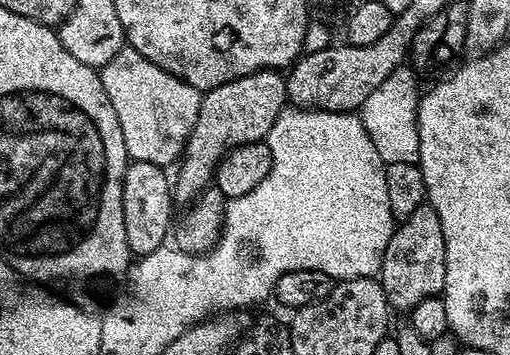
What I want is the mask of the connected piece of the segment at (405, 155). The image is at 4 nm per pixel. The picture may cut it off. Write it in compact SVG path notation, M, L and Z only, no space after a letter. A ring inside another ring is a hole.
M409 66L396 68L391 74L387 74L387 79L377 87L367 97L367 102L359 109L359 115L371 142L375 142L375 150L379 150L379 158L383 158L386 165L395 162L417 163L419 158L419 130L417 129L417 102L419 91L417 92L417 76L412 72L414 69Z

